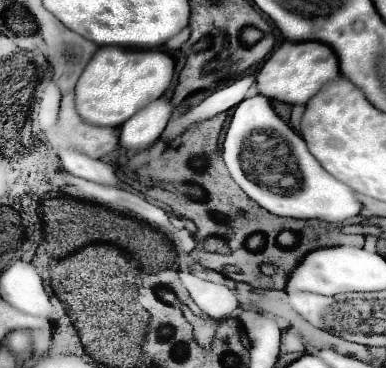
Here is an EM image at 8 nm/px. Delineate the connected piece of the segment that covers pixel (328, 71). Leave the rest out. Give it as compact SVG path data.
M317 41L305 43L281 43L265 61L257 75L257 89L269 99L277 99L289 105L305 105L319 89L339 77L339 63L335 53Z

